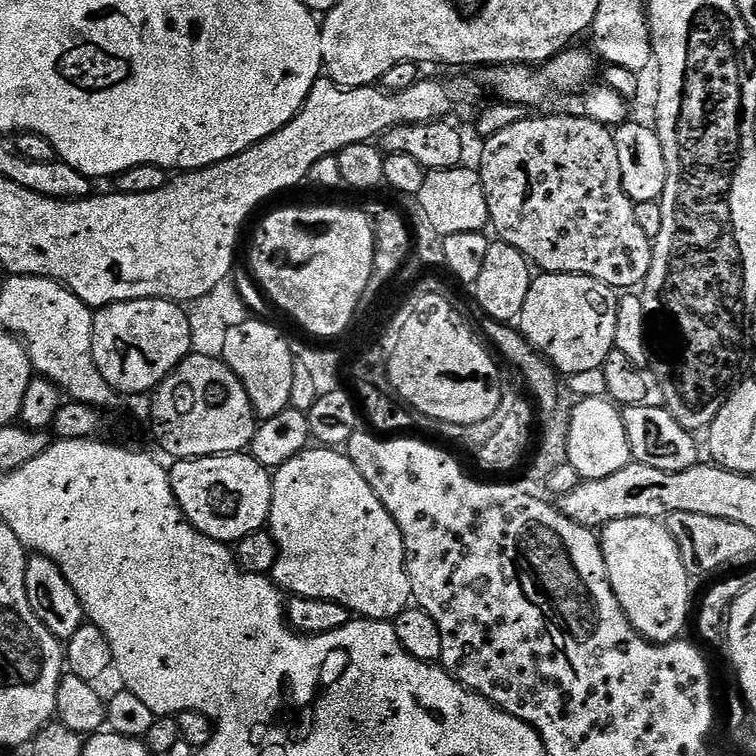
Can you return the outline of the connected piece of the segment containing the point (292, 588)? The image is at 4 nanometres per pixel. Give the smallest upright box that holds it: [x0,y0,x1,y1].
[267,446,413,622]

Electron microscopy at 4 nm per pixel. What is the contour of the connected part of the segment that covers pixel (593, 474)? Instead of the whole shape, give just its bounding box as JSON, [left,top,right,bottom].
[568,396,633,481]

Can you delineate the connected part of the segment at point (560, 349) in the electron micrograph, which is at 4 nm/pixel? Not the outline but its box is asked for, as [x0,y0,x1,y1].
[518,272,621,376]

